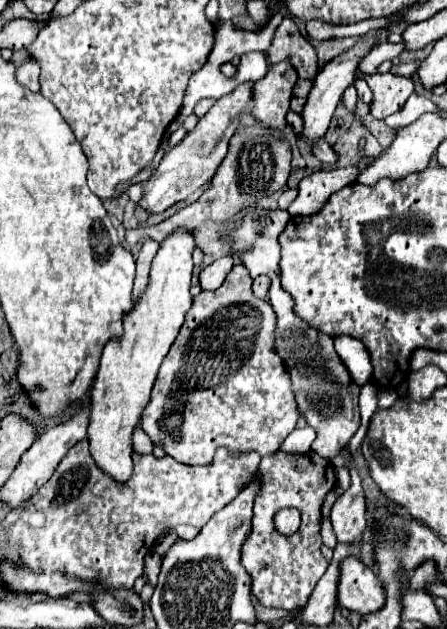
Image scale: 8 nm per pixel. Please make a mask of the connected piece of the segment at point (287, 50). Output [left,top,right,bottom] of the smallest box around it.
[268,19,316,79]

